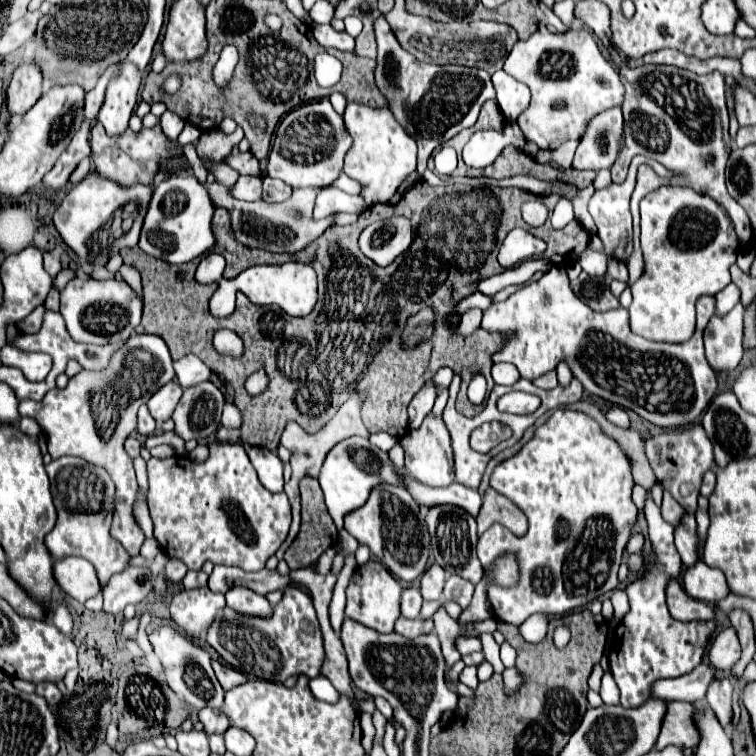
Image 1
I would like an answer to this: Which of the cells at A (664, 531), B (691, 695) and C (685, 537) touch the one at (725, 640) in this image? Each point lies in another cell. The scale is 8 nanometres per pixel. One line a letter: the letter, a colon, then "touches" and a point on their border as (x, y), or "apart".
A: touches (710, 638)
B: touches (712, 667)
C: apart

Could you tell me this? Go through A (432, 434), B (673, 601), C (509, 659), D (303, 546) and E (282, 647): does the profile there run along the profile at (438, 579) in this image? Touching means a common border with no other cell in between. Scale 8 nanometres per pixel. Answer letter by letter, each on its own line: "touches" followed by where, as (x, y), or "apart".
A: apart
B: apart
C: apart
D: apart
E: apart

